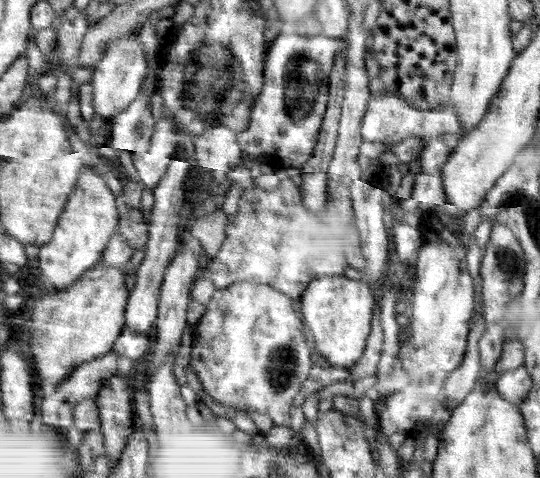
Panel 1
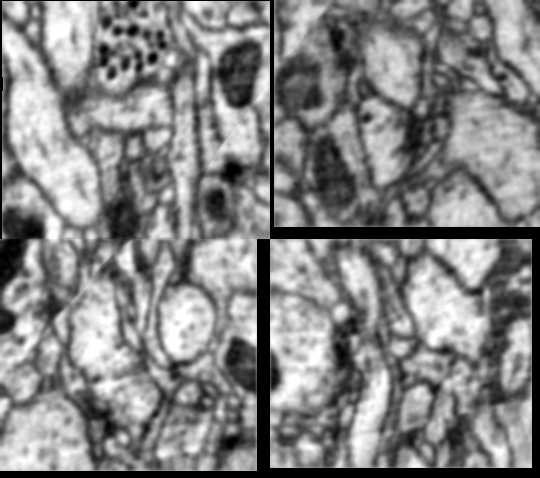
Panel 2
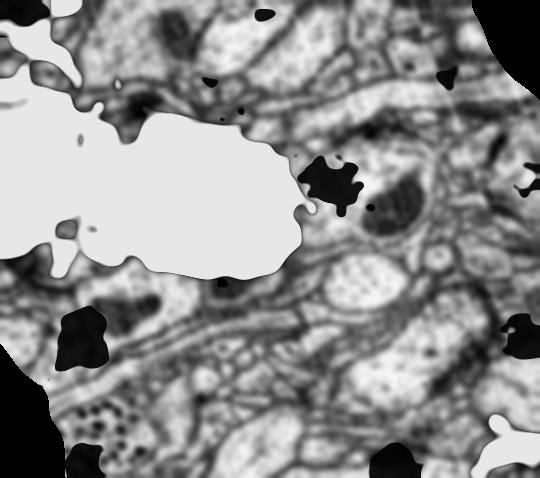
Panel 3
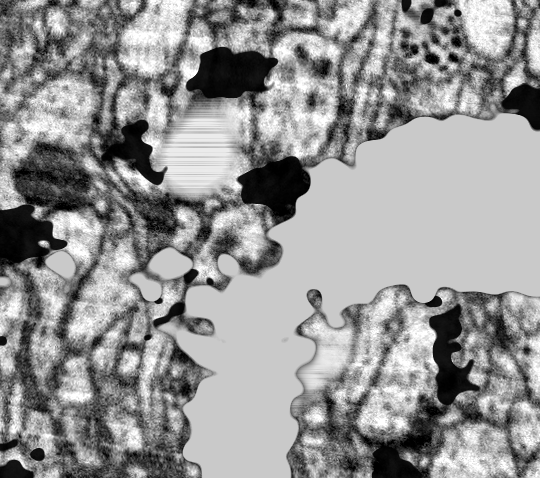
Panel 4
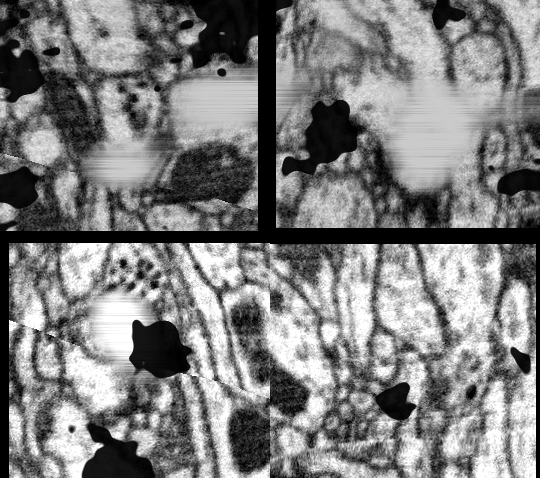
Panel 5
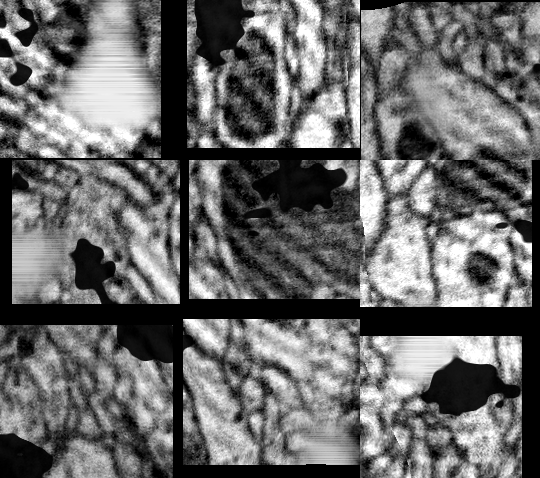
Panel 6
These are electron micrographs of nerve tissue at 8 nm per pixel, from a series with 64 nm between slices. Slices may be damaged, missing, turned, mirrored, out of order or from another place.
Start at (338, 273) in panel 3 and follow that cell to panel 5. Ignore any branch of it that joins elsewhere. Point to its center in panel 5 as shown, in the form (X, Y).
(478, 68)

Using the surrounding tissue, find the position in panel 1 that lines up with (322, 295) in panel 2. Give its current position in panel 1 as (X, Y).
(215, 279)

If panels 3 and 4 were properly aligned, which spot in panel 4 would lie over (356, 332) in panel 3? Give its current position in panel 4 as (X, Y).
(370, 319)

